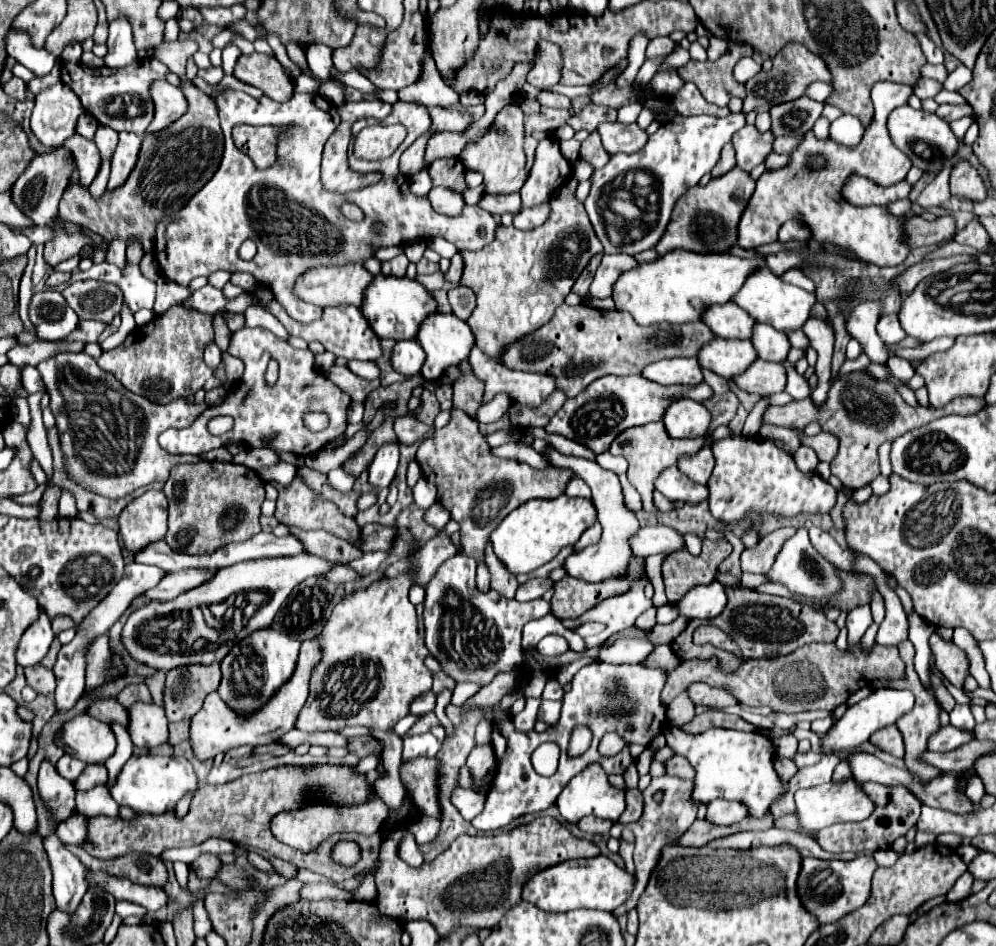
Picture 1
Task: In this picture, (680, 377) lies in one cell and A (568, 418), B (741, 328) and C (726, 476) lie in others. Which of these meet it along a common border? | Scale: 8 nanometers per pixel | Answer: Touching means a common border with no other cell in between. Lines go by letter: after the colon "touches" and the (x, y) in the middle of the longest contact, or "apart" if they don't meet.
A: touches (670, 384)
B: apart
C: apart

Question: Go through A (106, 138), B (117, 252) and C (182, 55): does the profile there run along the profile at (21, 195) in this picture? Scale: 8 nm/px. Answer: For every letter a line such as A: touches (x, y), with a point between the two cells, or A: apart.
A: apart
B: apart
C: touches (61, 199)

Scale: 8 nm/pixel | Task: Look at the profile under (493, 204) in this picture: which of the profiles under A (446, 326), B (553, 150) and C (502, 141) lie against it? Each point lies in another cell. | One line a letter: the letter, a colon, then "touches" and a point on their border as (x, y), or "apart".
A: apart
B: touches (521, 200)
C: touches (501, 194)

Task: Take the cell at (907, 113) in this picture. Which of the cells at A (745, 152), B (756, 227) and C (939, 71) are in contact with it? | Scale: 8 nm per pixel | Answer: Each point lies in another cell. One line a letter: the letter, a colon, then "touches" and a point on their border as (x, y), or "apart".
A: apart
B: touches (891, 137)
C: apart

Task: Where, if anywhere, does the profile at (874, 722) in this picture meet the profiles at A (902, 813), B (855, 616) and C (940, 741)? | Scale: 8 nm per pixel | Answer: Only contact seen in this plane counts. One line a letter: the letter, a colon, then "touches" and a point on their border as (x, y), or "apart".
A: apart
B: apart
C: apart

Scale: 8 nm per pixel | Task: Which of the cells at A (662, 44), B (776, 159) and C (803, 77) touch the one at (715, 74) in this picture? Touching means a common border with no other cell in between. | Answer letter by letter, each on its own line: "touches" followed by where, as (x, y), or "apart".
A: apart
B: apart
C: touches (744, 91)

